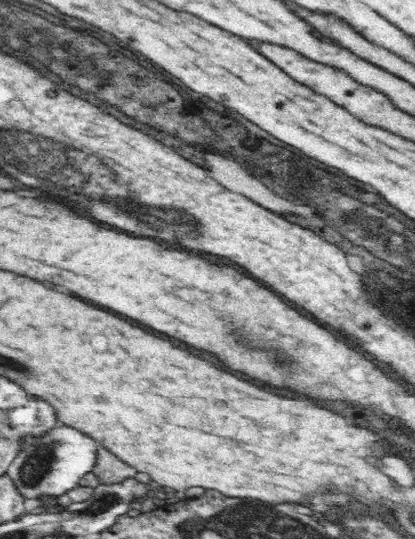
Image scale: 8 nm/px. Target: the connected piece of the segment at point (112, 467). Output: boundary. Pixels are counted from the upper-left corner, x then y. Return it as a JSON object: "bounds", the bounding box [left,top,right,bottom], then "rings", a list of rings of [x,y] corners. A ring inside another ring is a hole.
{"bounds":[91,447,137,483],"rings":[[[101,447],[97,450],[97,462],[91,472],[98,477],[99,483],[121,483],[124,479],[136,476],[137,470],[118,459],[114,453]]]}

